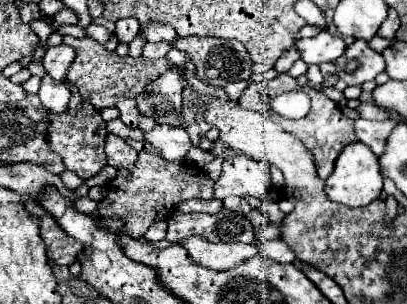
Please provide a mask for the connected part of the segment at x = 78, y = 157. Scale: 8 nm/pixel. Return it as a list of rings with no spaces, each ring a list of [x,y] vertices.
[[[66,81],[66,85],[72,91],[68,111],[64,115],[52,115],[50,113],[50,127],[48,127],[48,143],[54,153],[58,153],[66,165],[66,169],[74,171],[80,179],[94,177],[104,165],[106,165],[106,153],[104,153],[104,141],[108,135],[106,123],[100,117],[100,111],[92,109],[90,103],[84,103],[78,97],[78,91]]]

